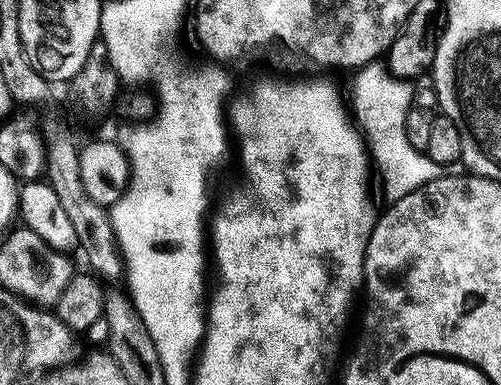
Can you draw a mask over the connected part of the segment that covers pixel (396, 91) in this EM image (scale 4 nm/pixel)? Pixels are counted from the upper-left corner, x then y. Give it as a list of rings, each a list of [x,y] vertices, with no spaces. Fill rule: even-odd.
[[[378,61],[367,63],[365,67],[355,74],[358,76],[354,79],[354,107],[352,103],[352,111],[368,142],[373,164],[376,166],[377,172],[379,169],[382,173],[382,183],[386,186],[387,200],[393,201],[412,193],[416,189],[420,189],[428,181],[438,178],[440,168],[438,168],[436,160],[429,159],[431,157],[429,154],[412,149],[412,145],[406,136],[406,118],[411,107],[415,106],[416,103],[416,99],[414,99],[414,83],[409,78],[399,78],[383,64],[381,67],[380,64],[381,62]]]

